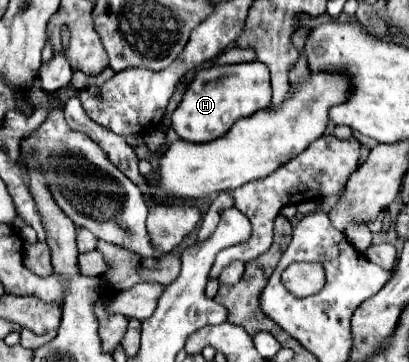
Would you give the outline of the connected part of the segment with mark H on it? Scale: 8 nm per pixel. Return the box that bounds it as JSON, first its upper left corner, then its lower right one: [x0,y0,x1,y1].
[172,60,272,142]

